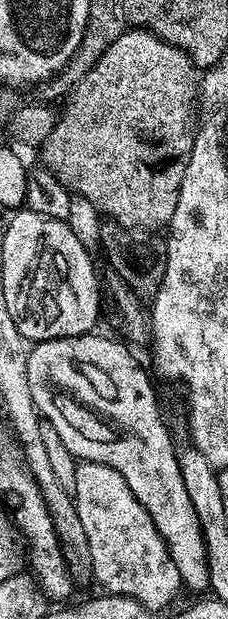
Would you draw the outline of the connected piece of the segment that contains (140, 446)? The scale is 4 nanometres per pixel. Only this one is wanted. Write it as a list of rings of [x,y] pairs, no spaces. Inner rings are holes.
[[[98,332],[36,341],[31,345],[29,391],[33,391],[33,403],[39,408],[40,418],[50,428],[51,425],[55,428],[64,450],[71,452],[79,461],[105,463],[113,467],[113,471],[117,471],[121,479],[129,483],[129,491],[133,491],[133,495],[137,495],[137,499],[149,511],[149,517],[167,544],[169,555],[179,572],[180,582],[199,593],[211,583],[207,548],[193,499],[189,499],[189,491],[177,463],[176,438],[171,438],[163,422],[163,413],[159,410],[159,401],[155,398],[150,375],[139,367],[138,359],[130,353],[132,350],[122,340],[114,341],[111,337],[102,337]]]

